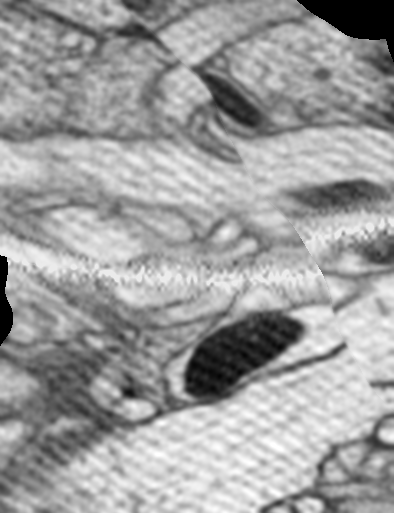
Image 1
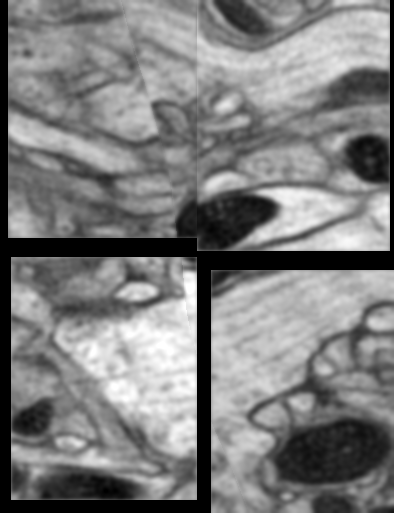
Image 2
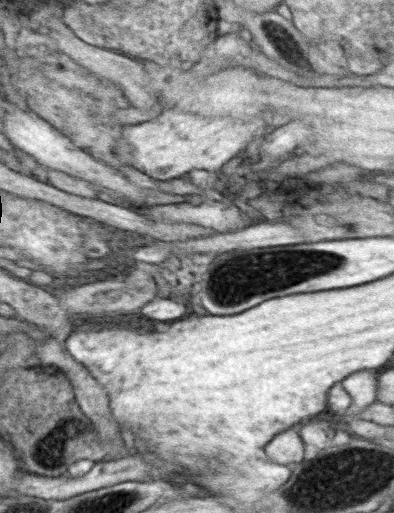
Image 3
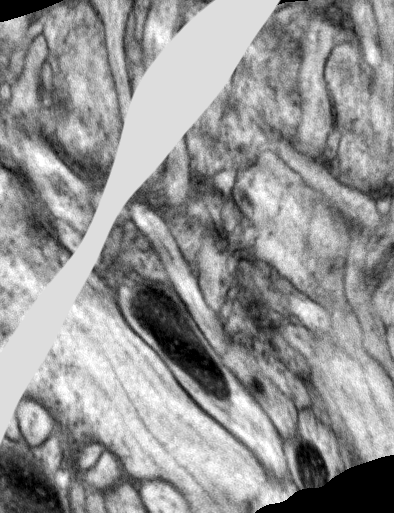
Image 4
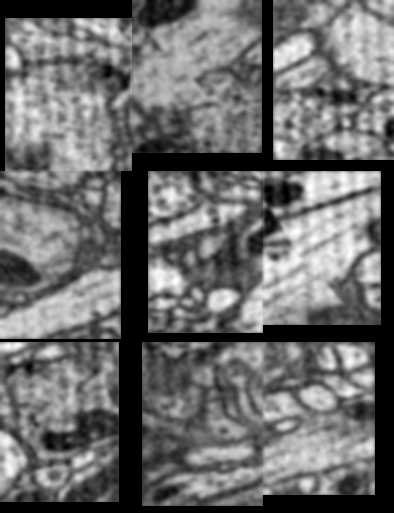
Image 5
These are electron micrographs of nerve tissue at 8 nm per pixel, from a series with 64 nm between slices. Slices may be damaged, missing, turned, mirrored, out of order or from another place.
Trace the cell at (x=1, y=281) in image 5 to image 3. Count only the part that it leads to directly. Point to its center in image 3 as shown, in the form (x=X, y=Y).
(x=45, y=236)

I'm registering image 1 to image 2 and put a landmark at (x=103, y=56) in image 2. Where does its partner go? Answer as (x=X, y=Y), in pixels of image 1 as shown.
(x=69, y=177)

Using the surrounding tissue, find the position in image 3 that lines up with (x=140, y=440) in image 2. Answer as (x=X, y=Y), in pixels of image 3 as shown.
(x=133, y=450)

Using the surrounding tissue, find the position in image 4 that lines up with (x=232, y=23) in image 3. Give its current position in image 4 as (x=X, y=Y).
(x=389, y=212)

